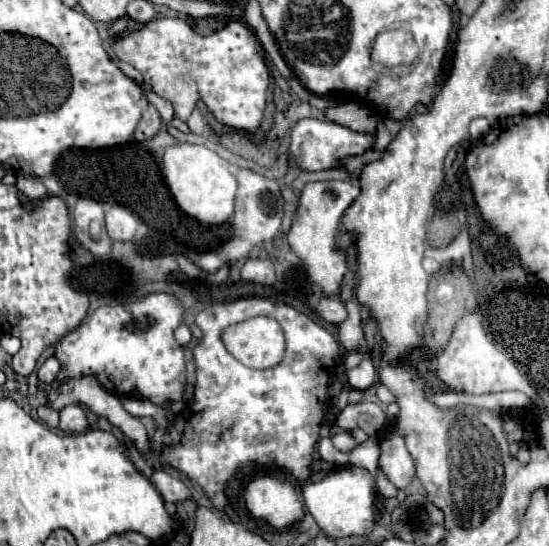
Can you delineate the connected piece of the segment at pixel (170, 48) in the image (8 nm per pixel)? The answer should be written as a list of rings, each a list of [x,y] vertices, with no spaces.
[[[162,17],[118,39],[114,53],[118,59],[144,71],[152,91],[172,103],[178,119],[186,121],[196,101],[204,101],[222,125],[248,133],[260,127],[270,75],[258,51],[258,39],[246,23],[228,21],[224,29],[202,37],[182,17]]]

